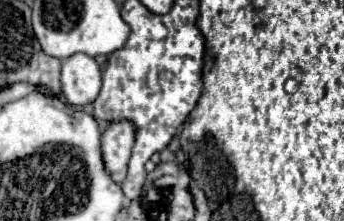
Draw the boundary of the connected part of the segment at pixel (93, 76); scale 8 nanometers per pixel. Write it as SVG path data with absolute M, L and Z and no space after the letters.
M74 53L62 61L62 95L70 105L92 103L102 87L102 71L98 63L84 55Z

